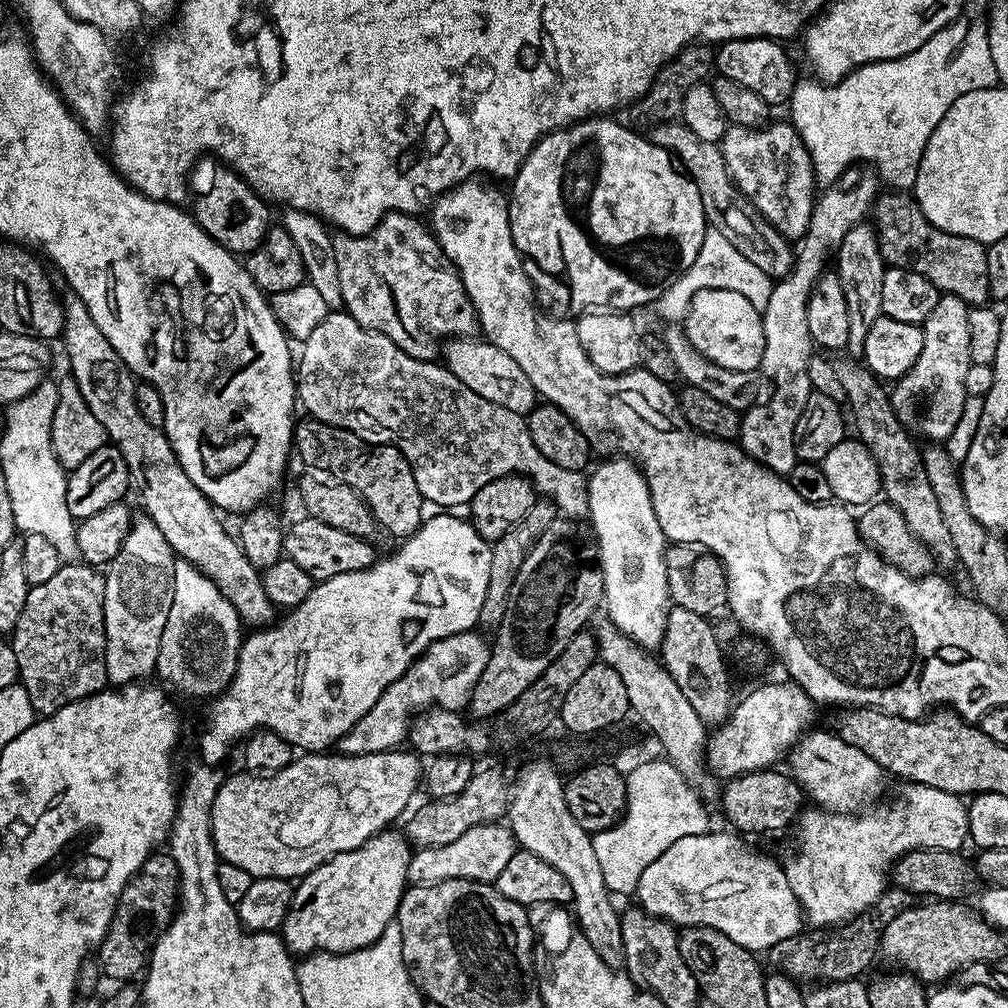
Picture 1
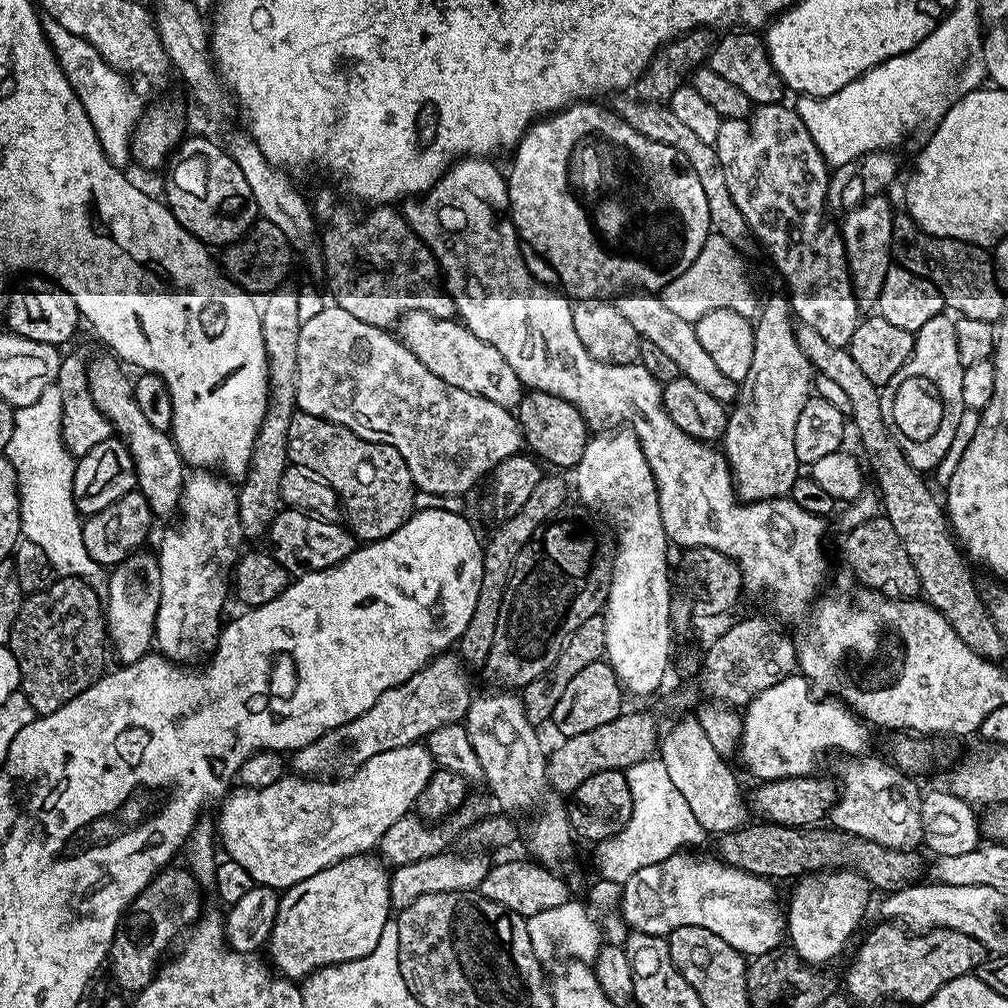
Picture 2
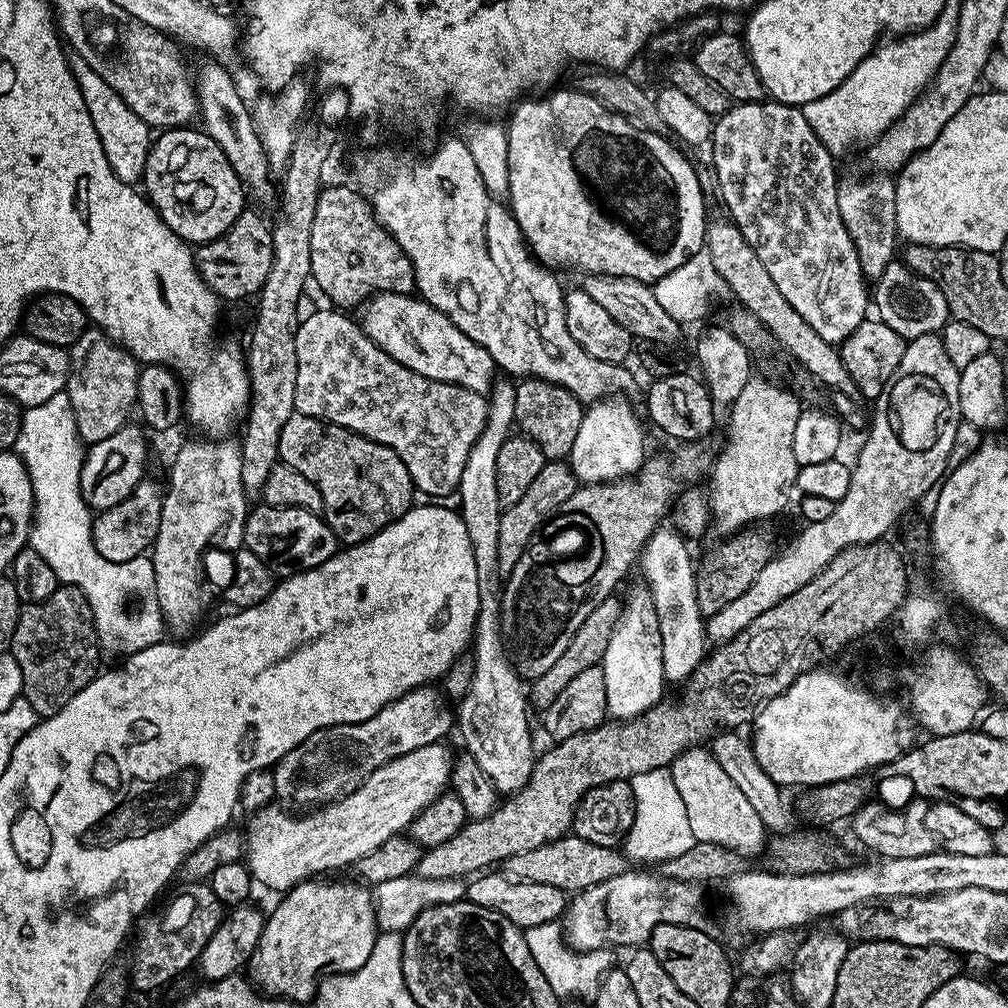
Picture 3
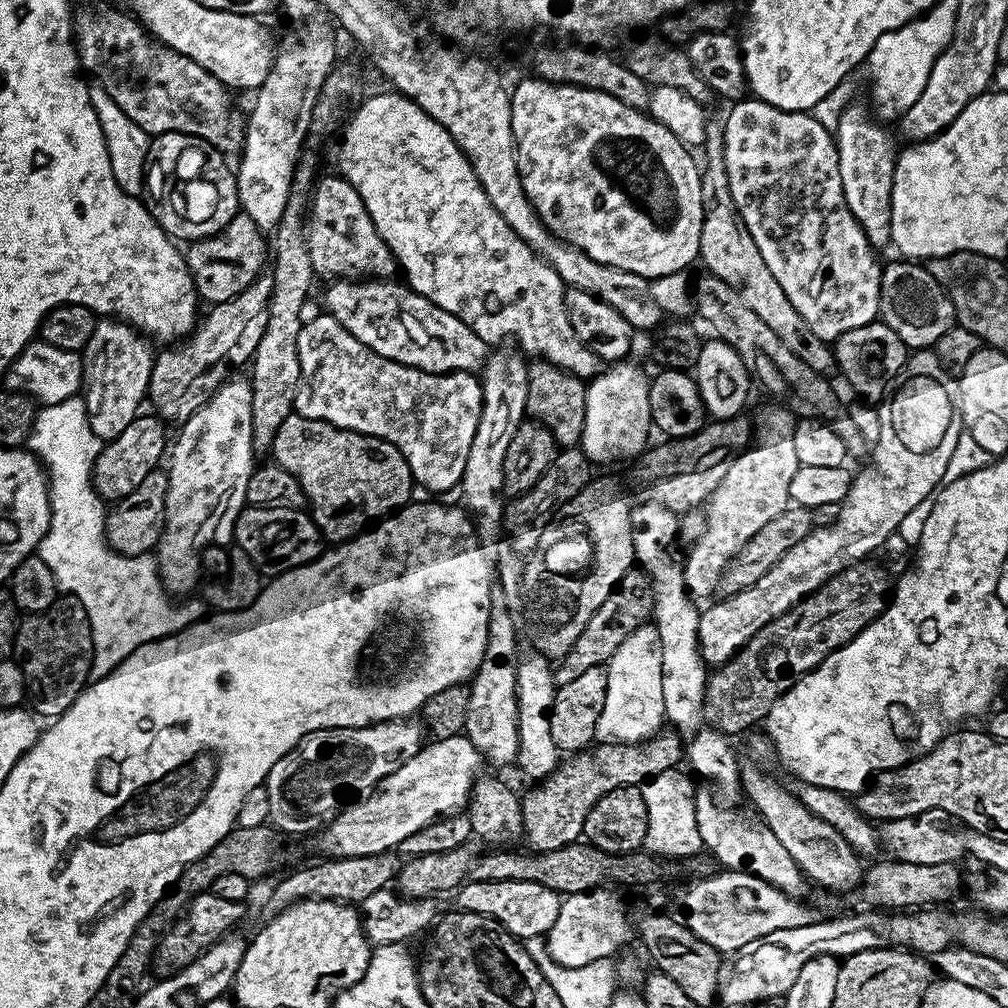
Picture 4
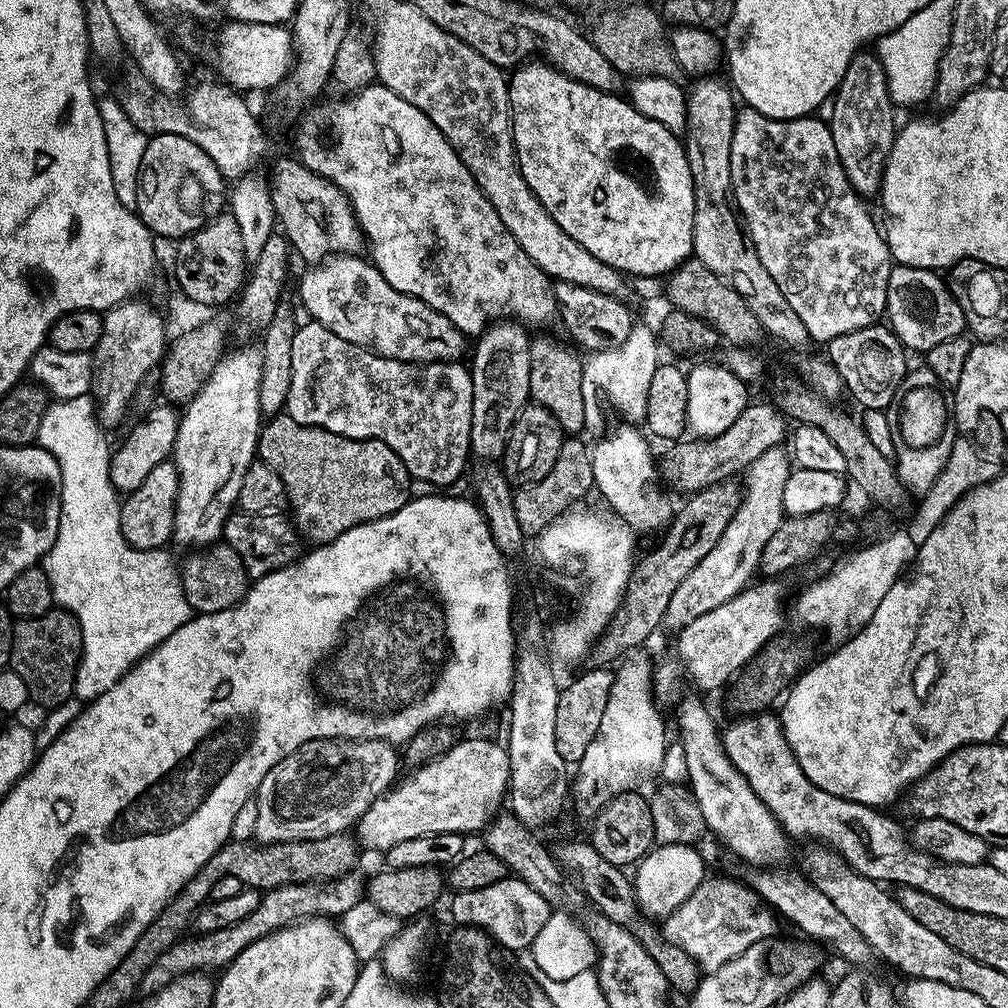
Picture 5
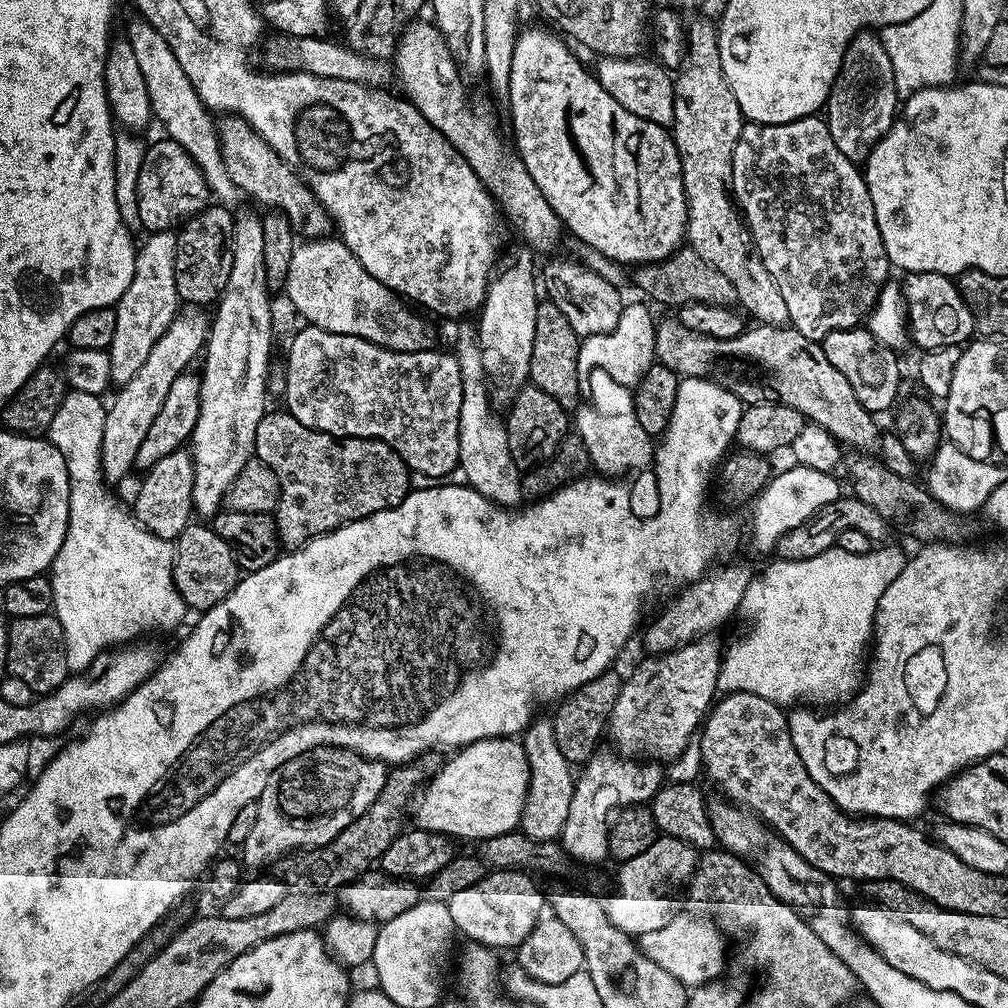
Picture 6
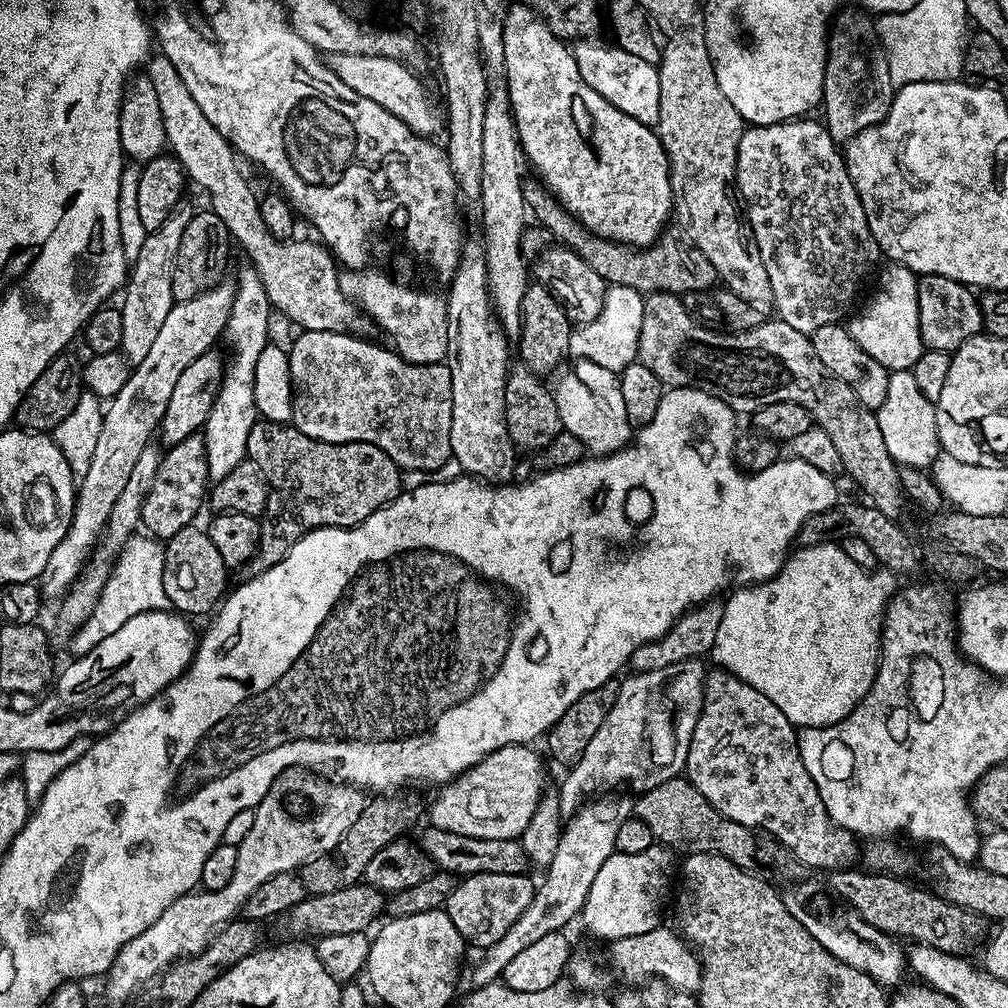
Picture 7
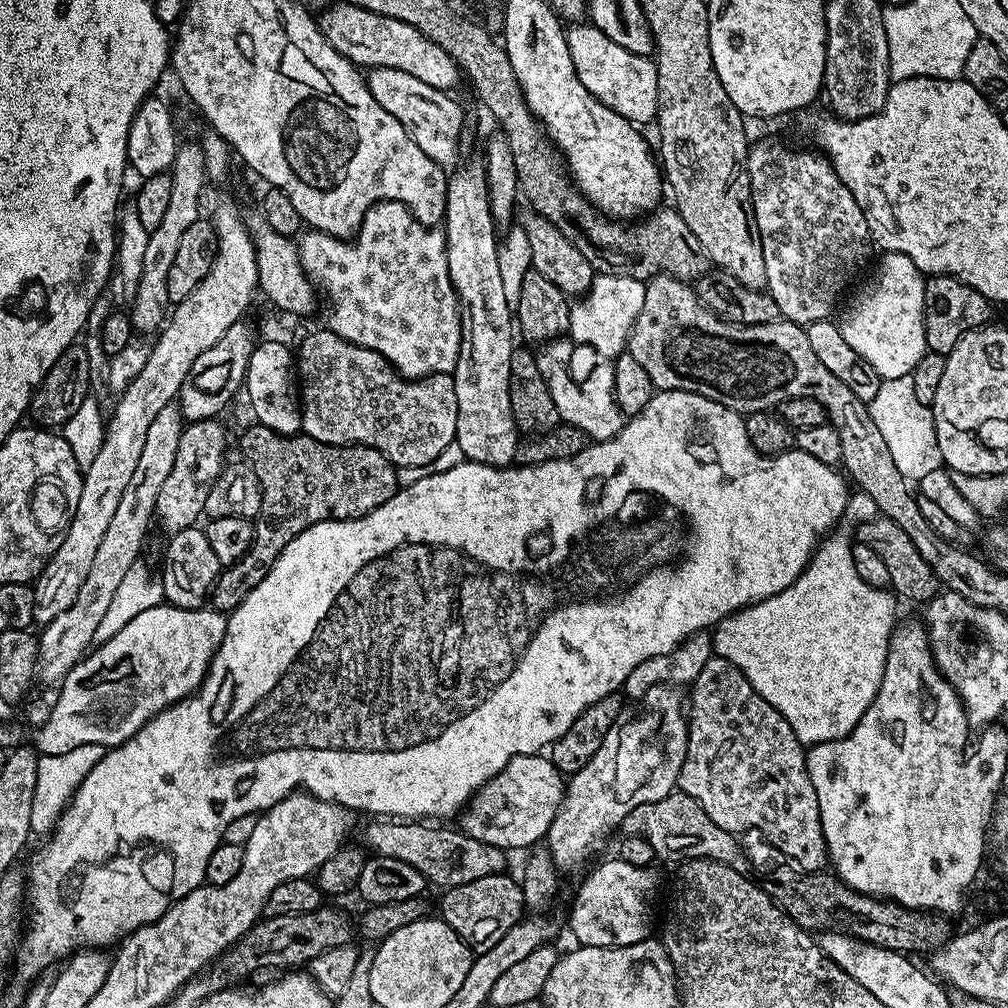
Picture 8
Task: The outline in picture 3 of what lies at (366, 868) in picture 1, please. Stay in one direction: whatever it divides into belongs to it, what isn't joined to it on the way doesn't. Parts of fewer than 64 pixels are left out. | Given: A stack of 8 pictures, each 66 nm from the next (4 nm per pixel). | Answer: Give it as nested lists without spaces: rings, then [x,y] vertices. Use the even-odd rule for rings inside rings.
[[[313,878],[289,888],[283,893],[281,900],[284,901],[272,913],[267,913],[262,938],[250,961],[251,983],[261,993],[273,998],[295,1000],[297,1005],[304,1006],[315,997],[324,977],[358,970],[366,962],[366,958],[370,958],[378,935],[373,893],[360,882],[347,884],[344,880],[332,880],[329,884],[319,884],[320,882]]]

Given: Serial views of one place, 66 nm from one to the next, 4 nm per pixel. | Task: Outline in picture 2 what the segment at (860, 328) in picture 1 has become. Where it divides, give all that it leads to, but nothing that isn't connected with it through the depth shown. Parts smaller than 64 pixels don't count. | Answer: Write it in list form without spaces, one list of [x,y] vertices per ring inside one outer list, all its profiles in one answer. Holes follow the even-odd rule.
[[[887,195],[869,196],[861,200],[854,208],[843,213],[844,224],[839,225],[840,234],[844,237],[844,249],[848,259],[848,269],[852,279],[852,289],[861,309],[872,310],[879,305],[882,294],[882,282],[893,268],[892,259],[892,217],[894,209]]]

